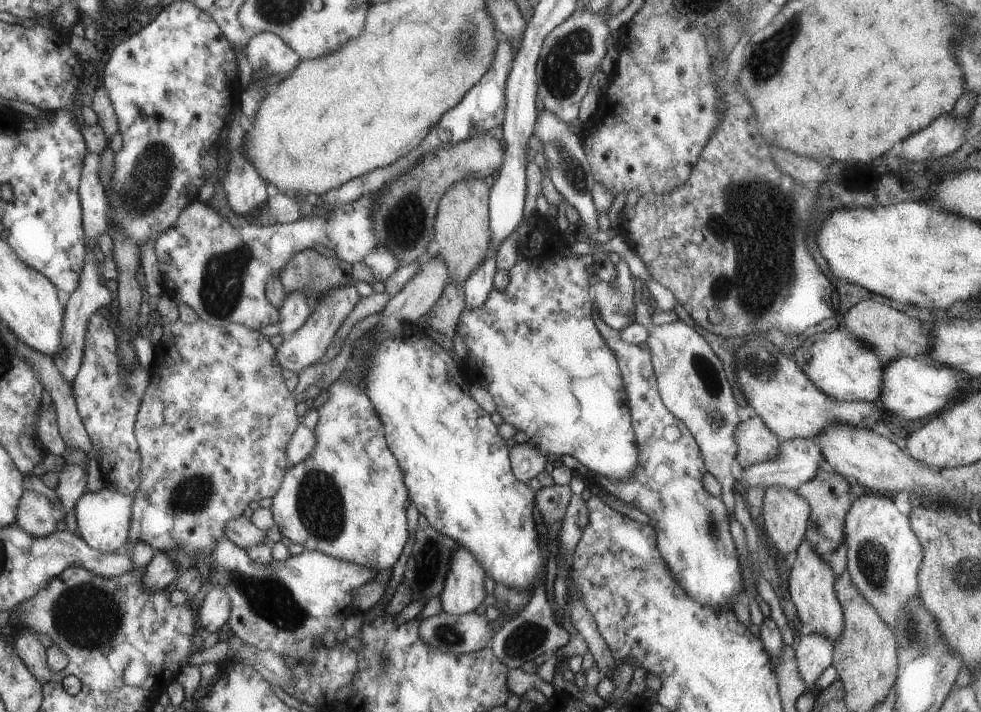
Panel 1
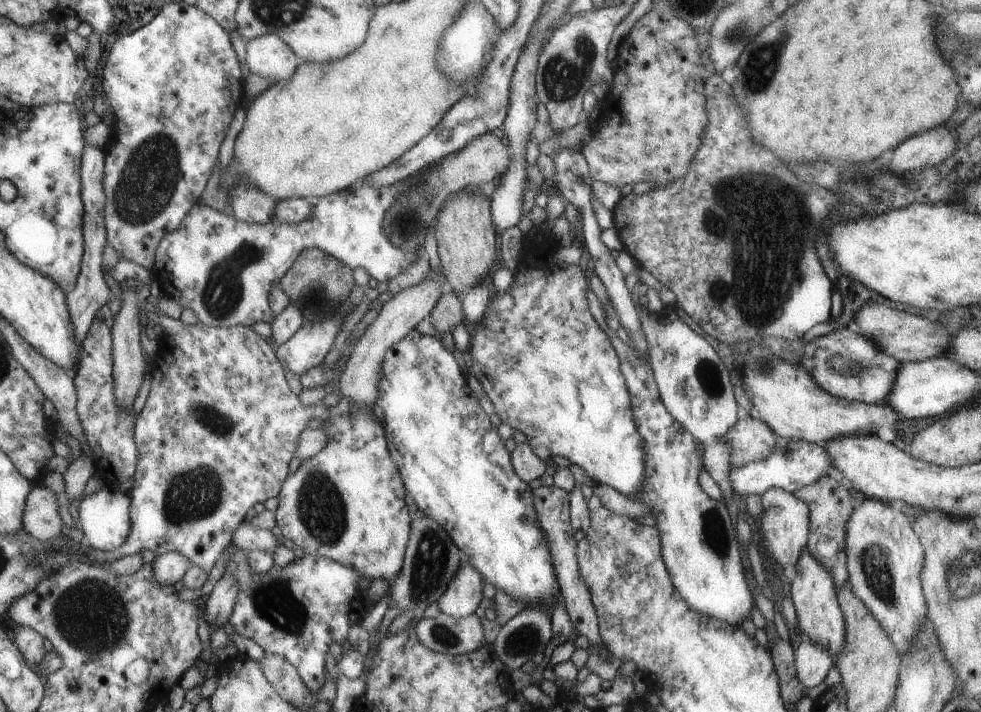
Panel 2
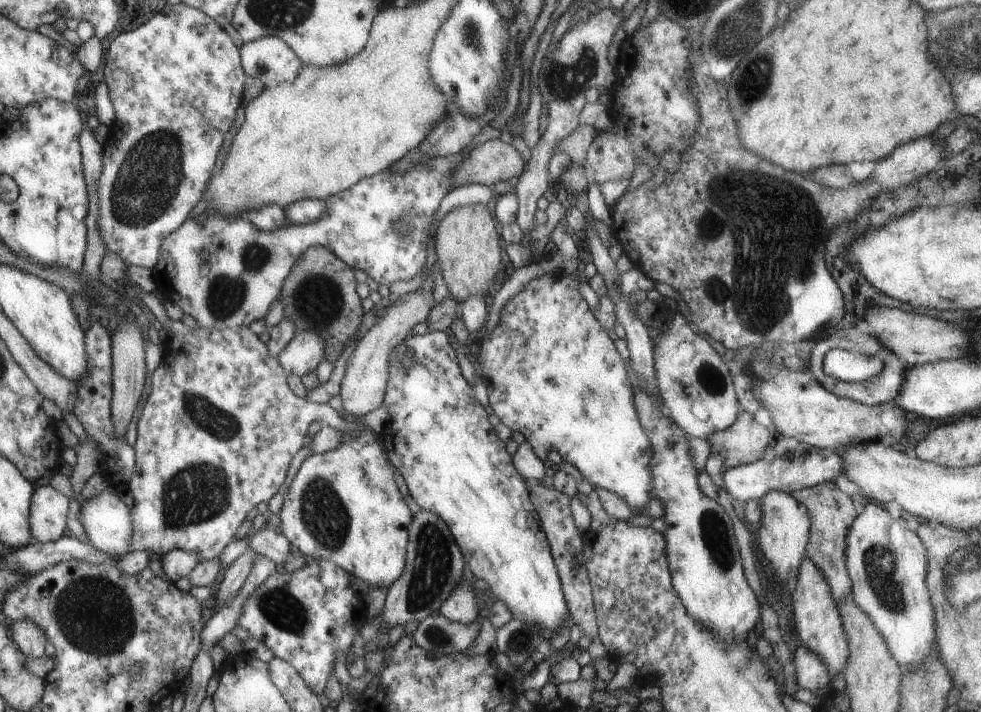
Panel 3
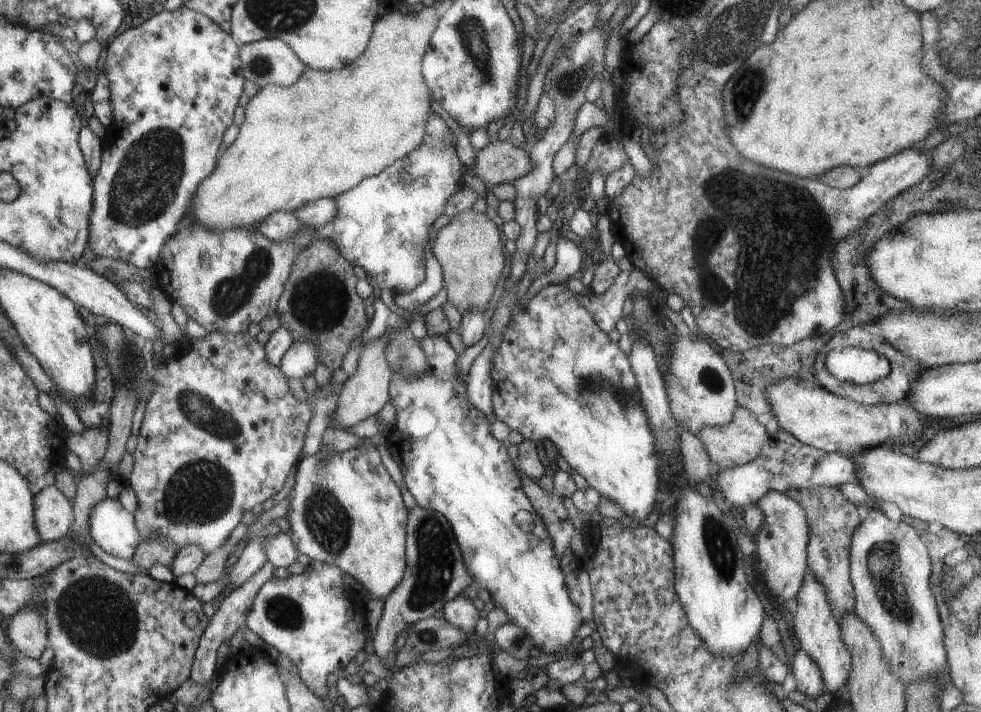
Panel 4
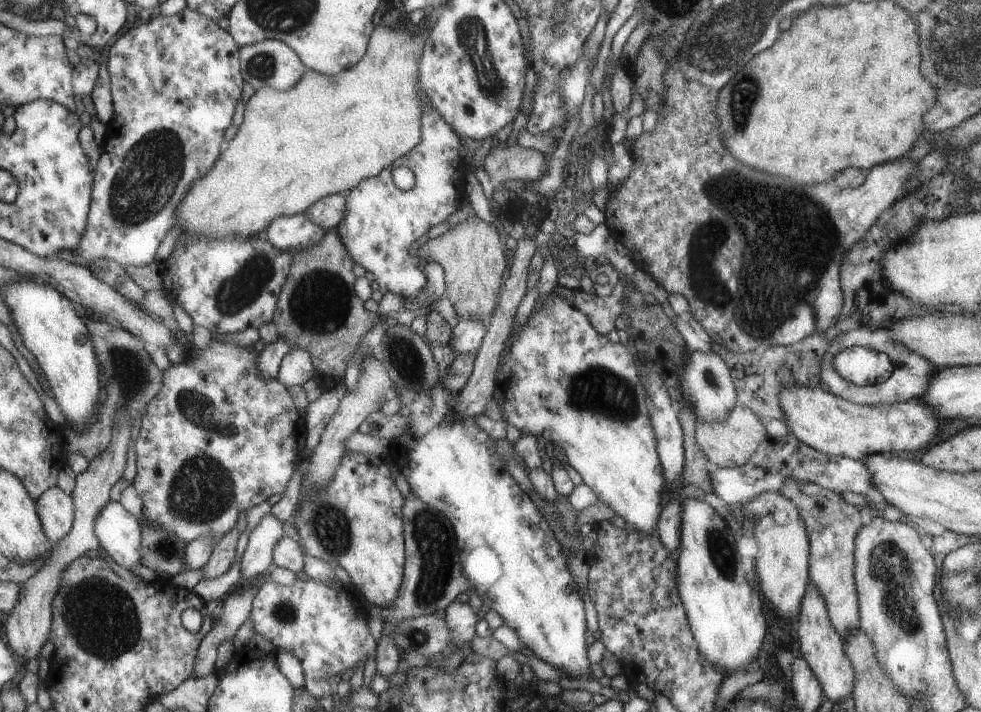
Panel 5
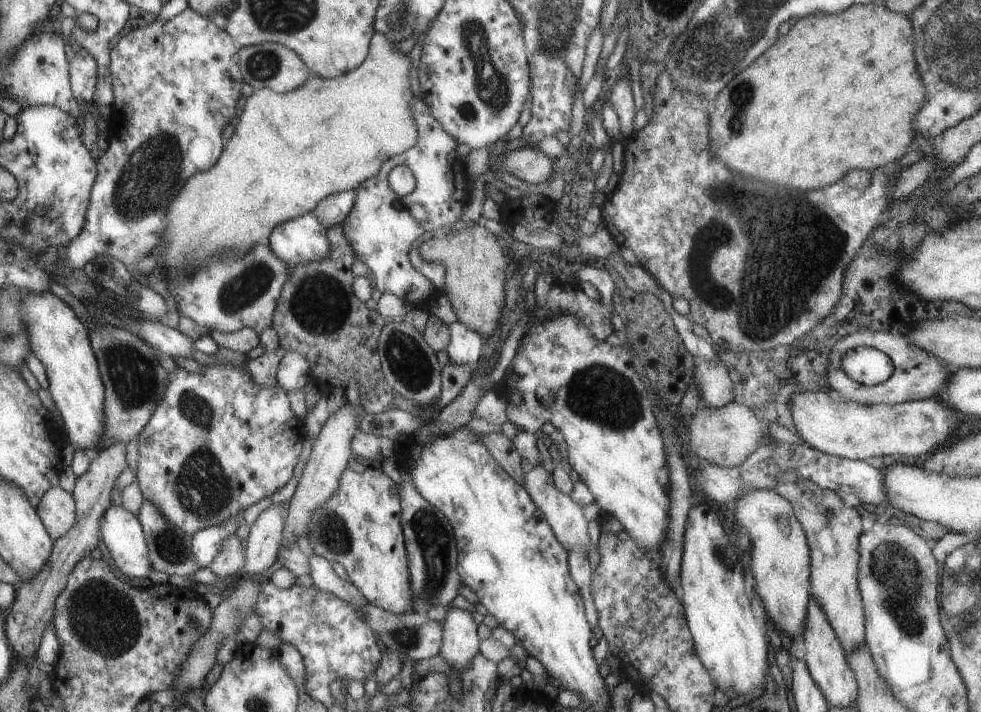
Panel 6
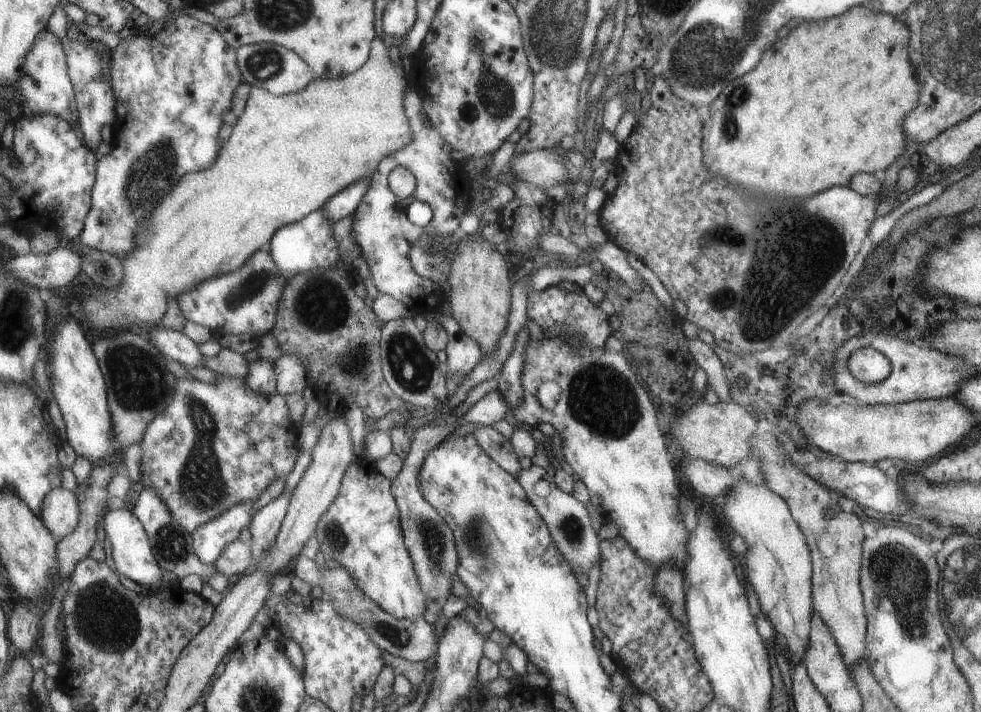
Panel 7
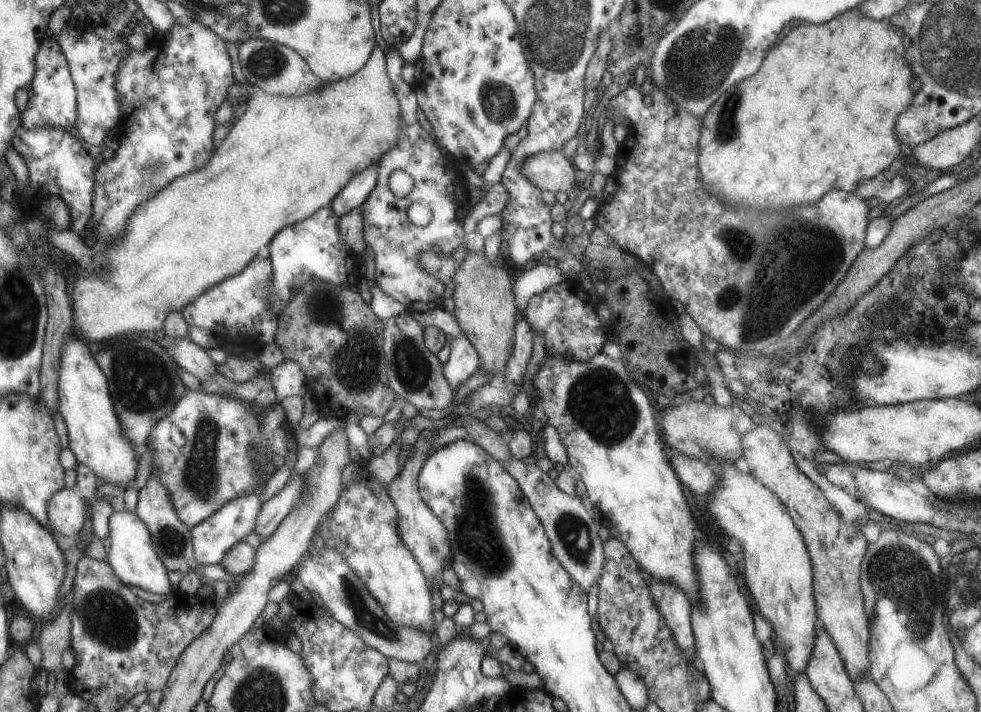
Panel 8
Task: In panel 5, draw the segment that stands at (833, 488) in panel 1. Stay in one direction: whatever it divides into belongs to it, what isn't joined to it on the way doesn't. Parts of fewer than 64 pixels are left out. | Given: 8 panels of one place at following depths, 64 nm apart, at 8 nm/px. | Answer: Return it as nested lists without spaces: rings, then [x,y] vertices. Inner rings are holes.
[[[786,479],[779,492],[797,506],[798,514],[801,514],[808,535],[808,580],[820,592],[838,634],[845,638],[853,629],[859,629],[859,595],[854,562],[855,536],[861,528],[859,512],[853,506],[847,506],[837,491],[815,483]]]

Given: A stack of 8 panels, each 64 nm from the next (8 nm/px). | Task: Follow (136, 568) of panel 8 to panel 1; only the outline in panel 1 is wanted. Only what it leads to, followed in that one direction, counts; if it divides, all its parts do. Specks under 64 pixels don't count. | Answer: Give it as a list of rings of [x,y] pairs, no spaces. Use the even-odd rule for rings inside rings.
[[[104,486],[96,492],[87,492],[79,500],[78,506],[75,506],[75,515],[78,520],[78,532],[94,550],[99,550],[103,553],[116,553],[121,549],[121,546],[128,541],[128,531],[131,529],[131,507],[132,495],[123,495],[121,492]]]

